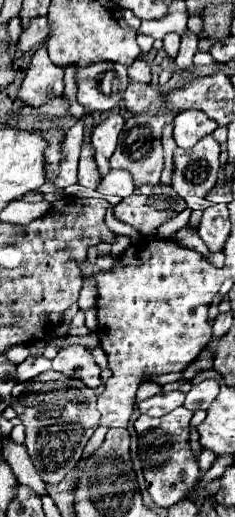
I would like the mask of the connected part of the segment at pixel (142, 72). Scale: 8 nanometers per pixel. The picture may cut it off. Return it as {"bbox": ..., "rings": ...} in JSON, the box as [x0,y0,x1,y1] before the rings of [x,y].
{"bbox":[128,60,150,82],"rings":[[[134,60],[134,64],[130,64],[128,68],[128,76],[132,82],[150,82],[150,68],[144,60]]]}

